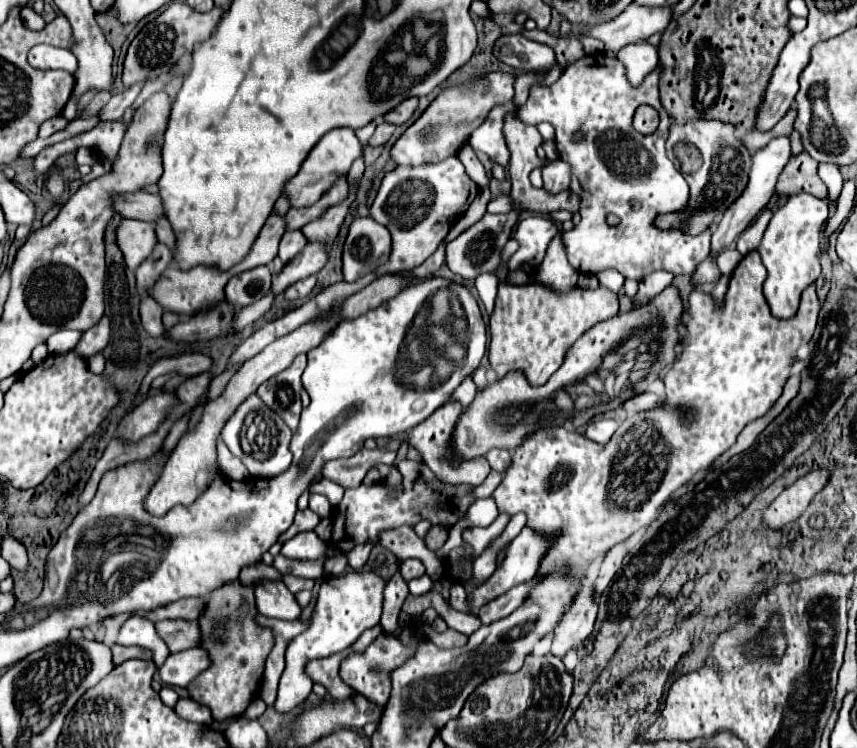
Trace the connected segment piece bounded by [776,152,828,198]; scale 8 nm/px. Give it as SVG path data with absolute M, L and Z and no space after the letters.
M806 152L798 154L798 162L796 162L796 174L790 176L780 176L778 184L776 184L776 192L778 194L812 194L818 198L826 198L828 196L828 188L824 186L824 182L818 176L818 162L812 160Z

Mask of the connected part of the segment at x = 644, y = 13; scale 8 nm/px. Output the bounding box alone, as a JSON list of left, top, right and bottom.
[572,4,672,56]

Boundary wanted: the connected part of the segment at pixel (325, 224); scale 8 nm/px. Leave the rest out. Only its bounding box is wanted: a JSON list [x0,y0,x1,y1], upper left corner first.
[300,188,356,250]

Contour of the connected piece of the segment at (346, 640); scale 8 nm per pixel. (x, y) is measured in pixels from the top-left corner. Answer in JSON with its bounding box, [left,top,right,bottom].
[274,570,386,712]

